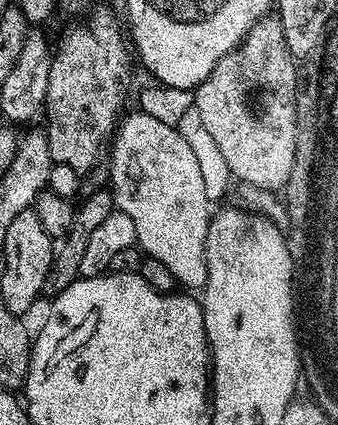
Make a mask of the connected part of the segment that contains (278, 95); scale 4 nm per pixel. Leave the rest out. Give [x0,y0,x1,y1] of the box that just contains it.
[194,16,297,192]

